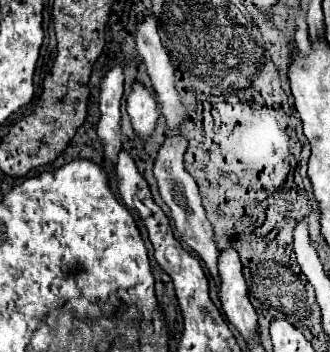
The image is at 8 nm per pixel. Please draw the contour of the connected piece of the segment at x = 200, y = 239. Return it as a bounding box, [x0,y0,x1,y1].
[154,132,220,284]

